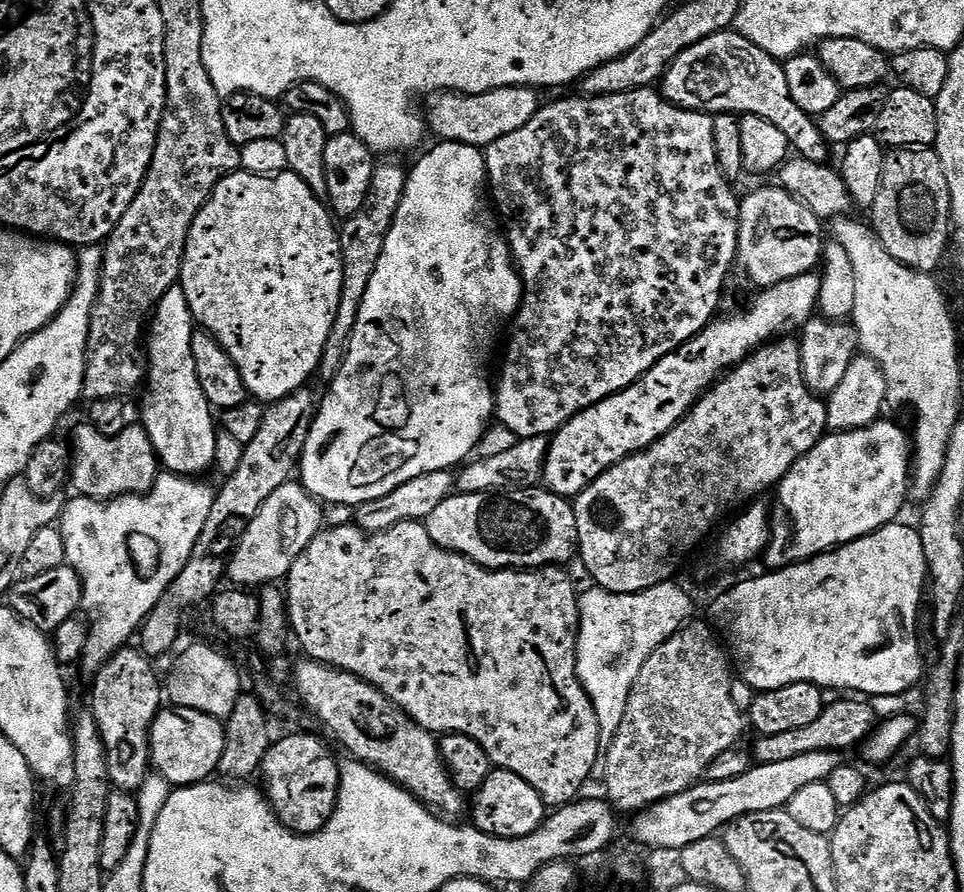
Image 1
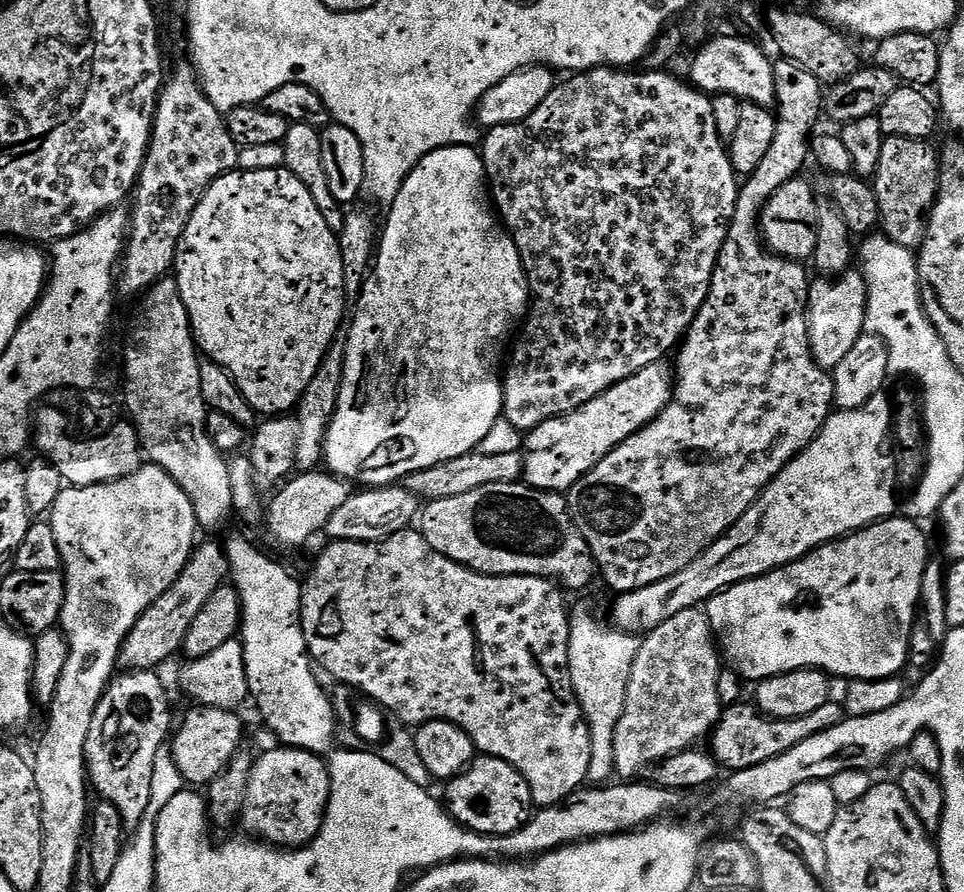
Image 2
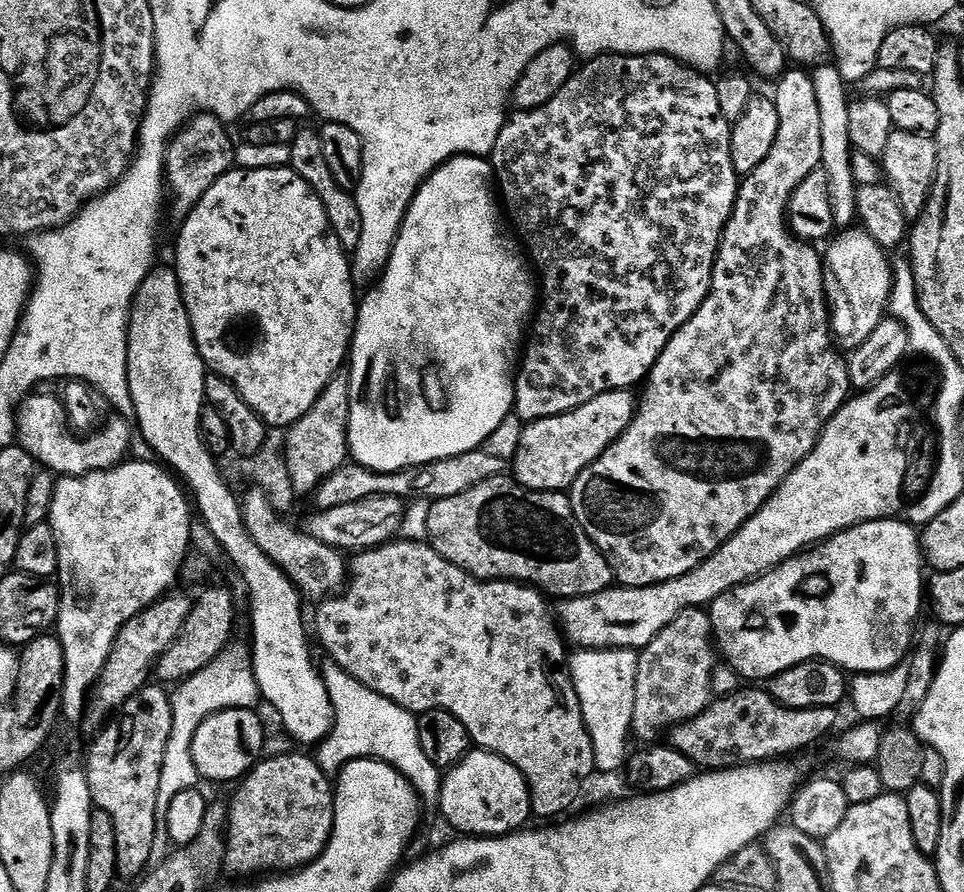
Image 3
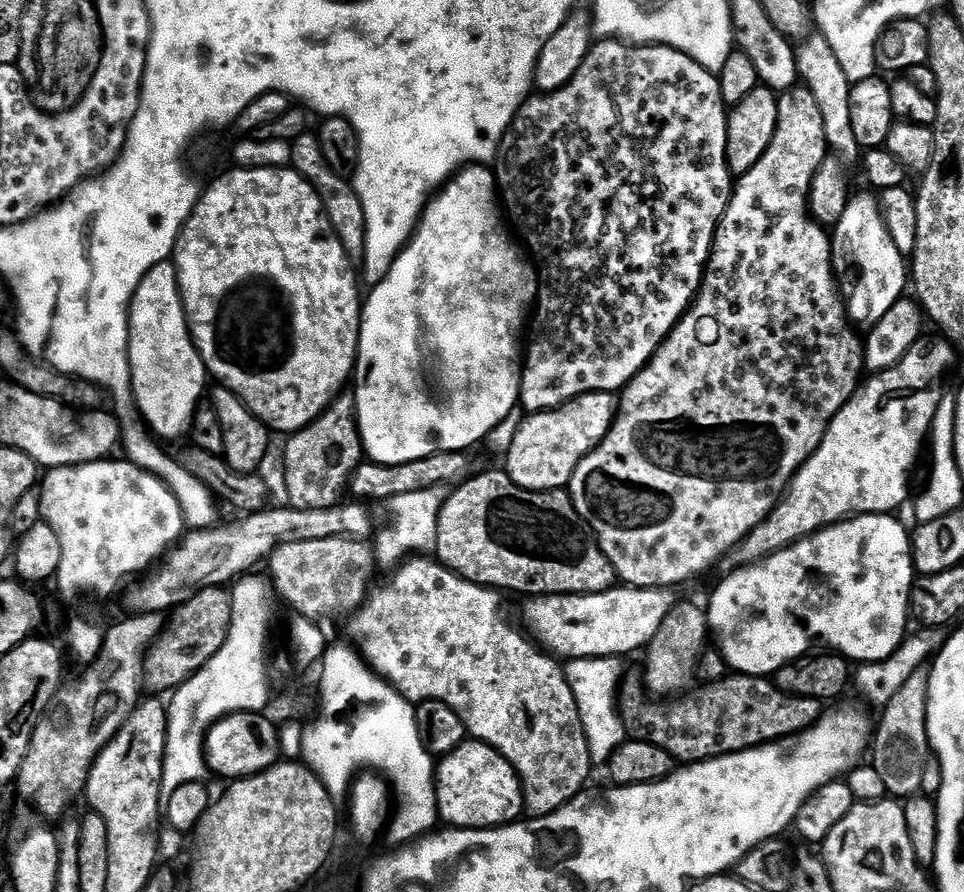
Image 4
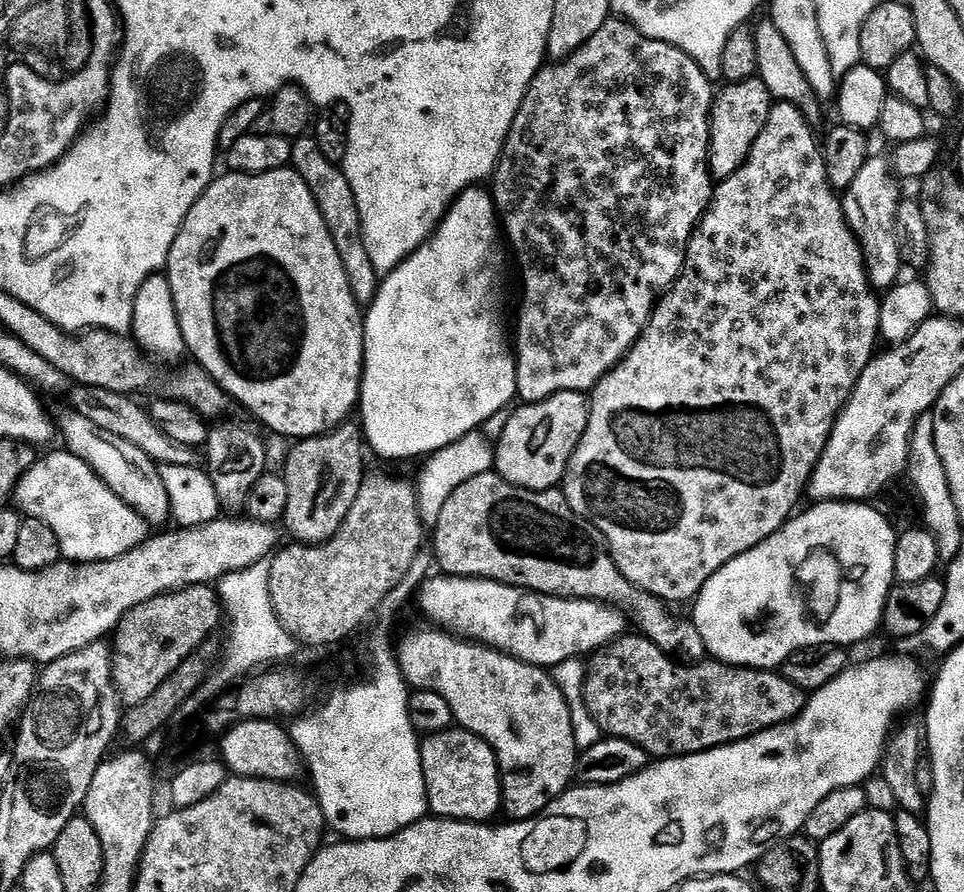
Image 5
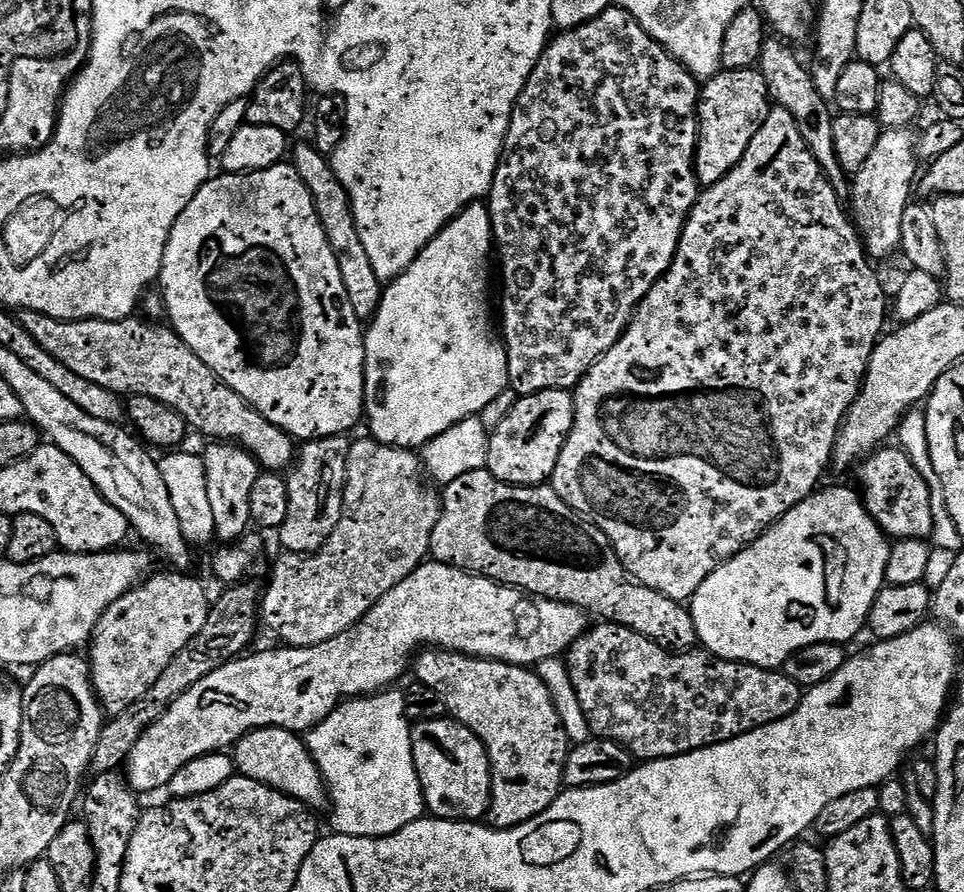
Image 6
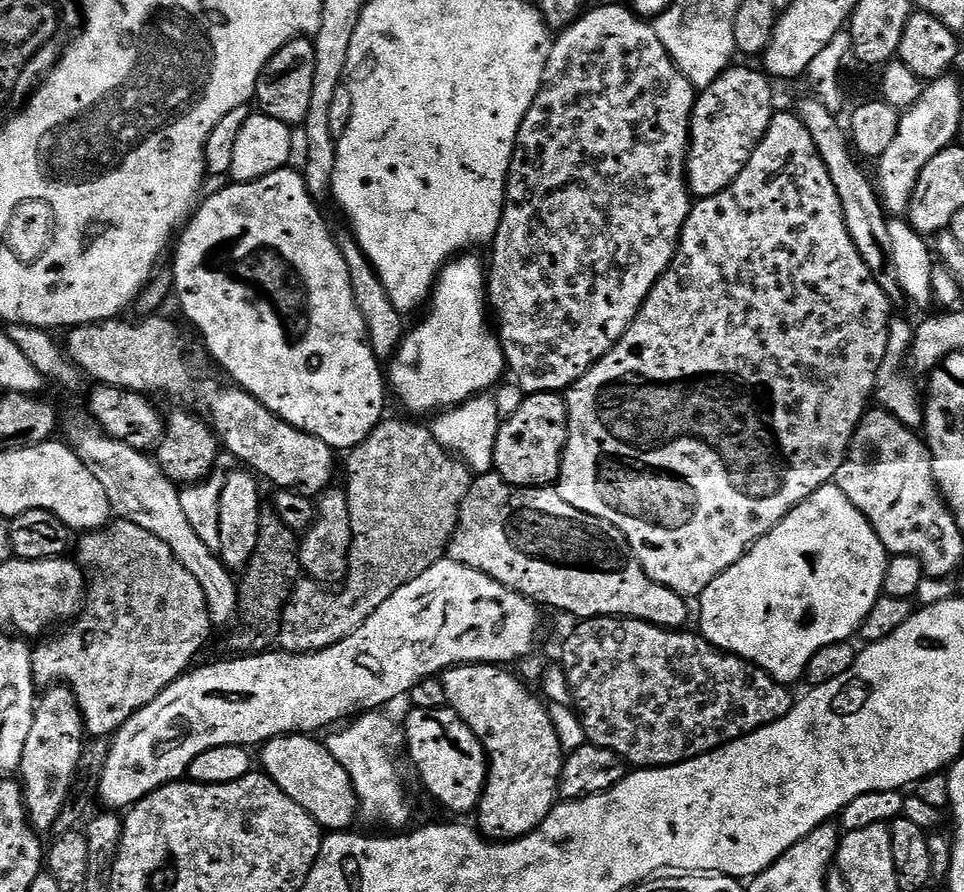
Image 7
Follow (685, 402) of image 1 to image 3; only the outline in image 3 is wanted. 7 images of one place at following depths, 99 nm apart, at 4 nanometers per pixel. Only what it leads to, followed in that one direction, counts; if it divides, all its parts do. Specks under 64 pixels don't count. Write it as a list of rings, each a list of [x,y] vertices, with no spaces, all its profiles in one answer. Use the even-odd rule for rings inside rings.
[[[628,390],[603,392],[598,398],[578,406],[572,412],[567,412],[561,416],[551,416],[550,418],[531,421],[525,427],[528,429],[520,436],[520,444],[517,443],[515,445],[515,479],[523,488],[528,489],[530,492],[567,493],[571,489],[573,482],[578,478],[578,474],[582,474],[582,470],[589,468],[631,426],[632,418],[638,411],[637,397],[632,397],[632,394]]]

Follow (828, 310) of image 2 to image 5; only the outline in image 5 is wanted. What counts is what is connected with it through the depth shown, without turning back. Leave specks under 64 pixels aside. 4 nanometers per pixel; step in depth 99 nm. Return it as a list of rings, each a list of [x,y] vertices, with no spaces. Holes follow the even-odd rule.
[[[873,155],[842,196],[844,217],[860,244],[860,251],[864,253],[868,282],[876,290],[891,289],[901,279],[900,233],[896,231],[896,215],[902,199],[899,187],[901,185],[893,175],[889,161],[885,157],[883,160],[882,157]]]

